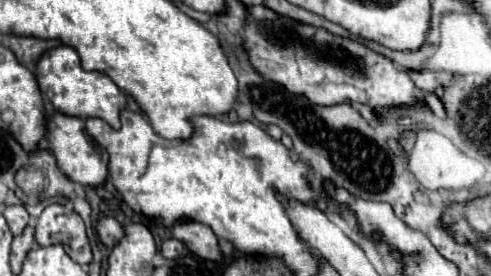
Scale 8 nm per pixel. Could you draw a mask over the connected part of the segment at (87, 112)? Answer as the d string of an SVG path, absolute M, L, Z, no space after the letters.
M57 46L45 54L41 54L35 76L39 82L41 92L49 98L49 102L55 106L57 112L67 114L67 116L77 116L77 118L101 118L109 126L119 128L119 110L125 108L125 96L121 90L113 84L113 80L101 72L85 72L81 68L79 56L73 48L69 46Z

